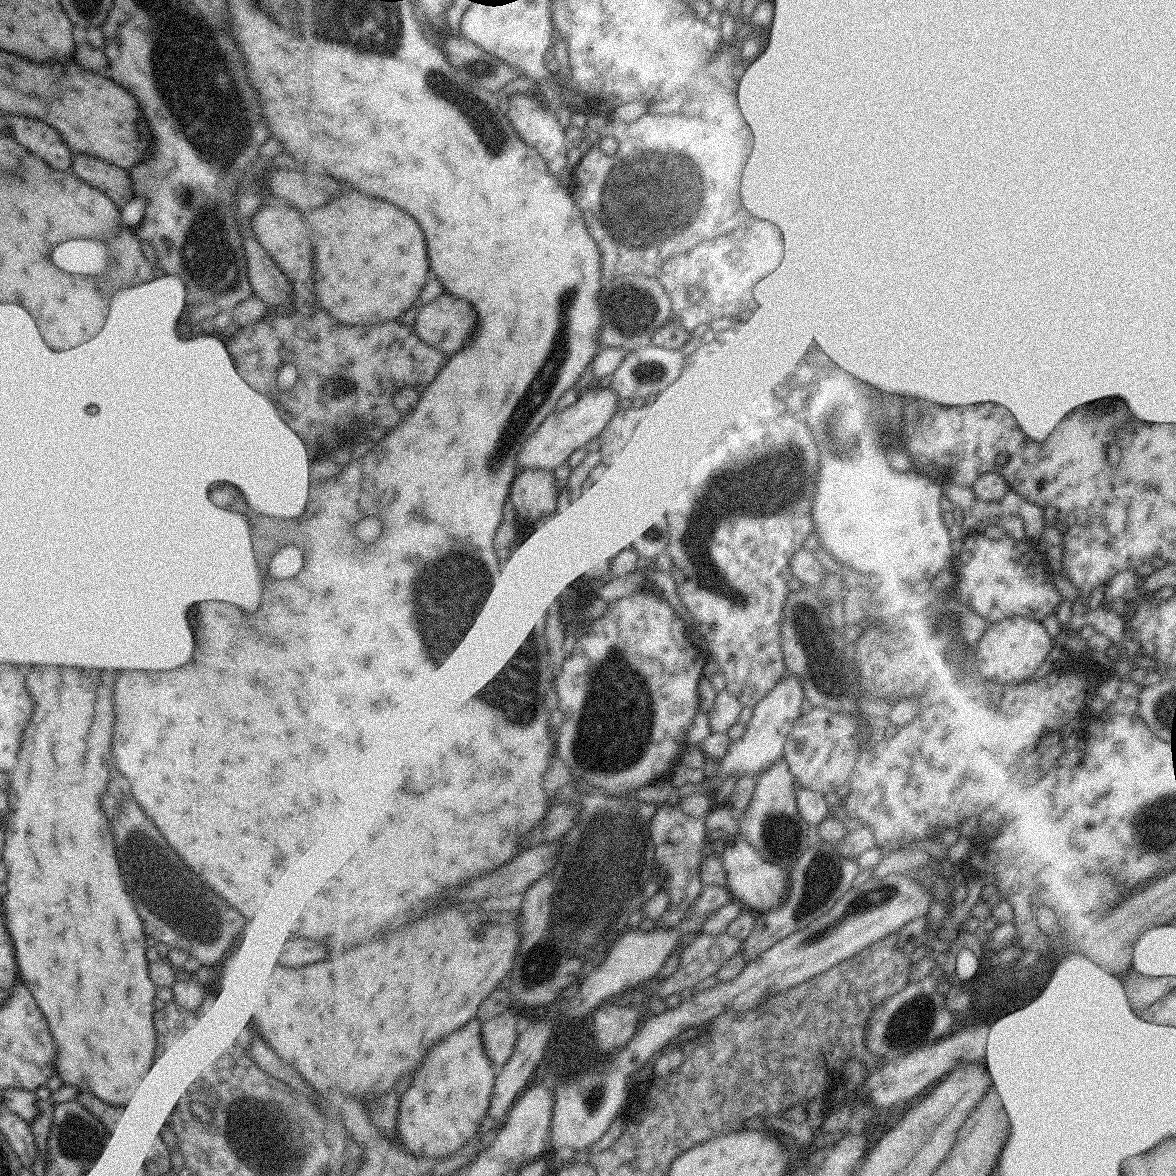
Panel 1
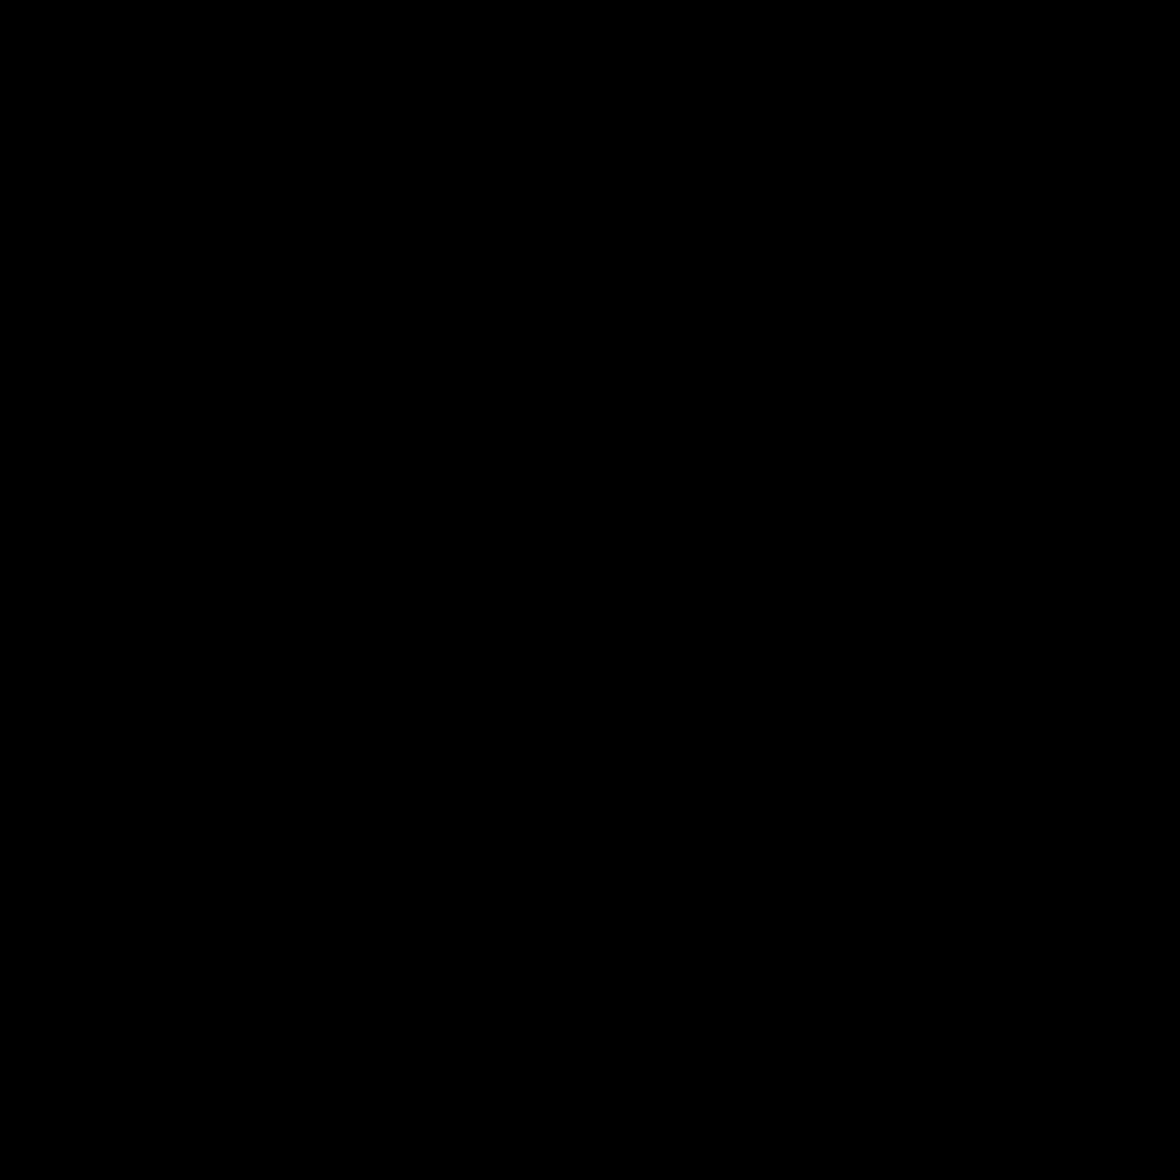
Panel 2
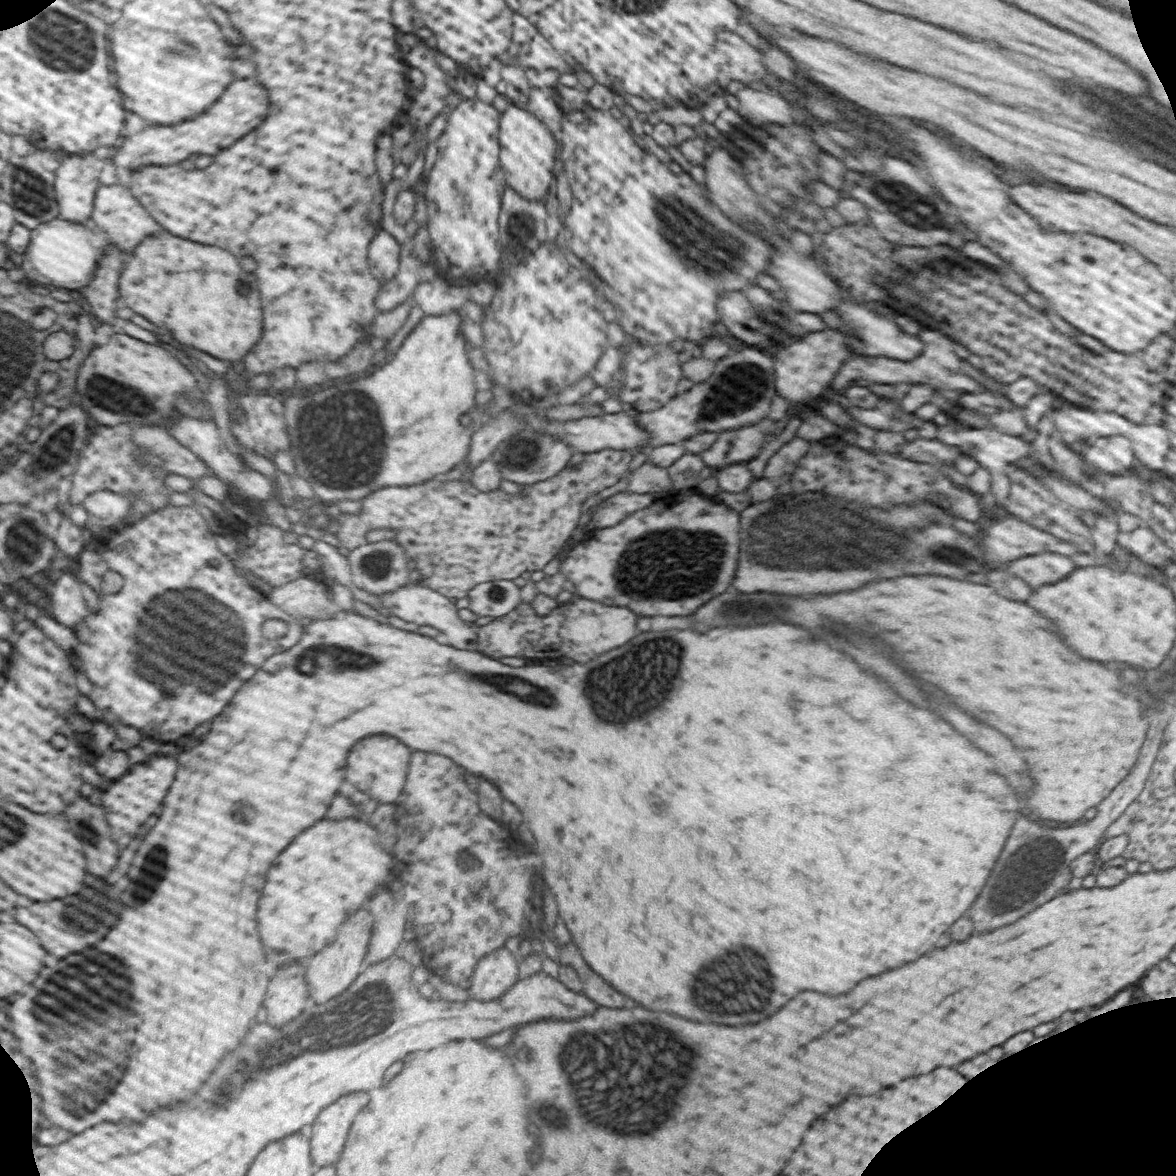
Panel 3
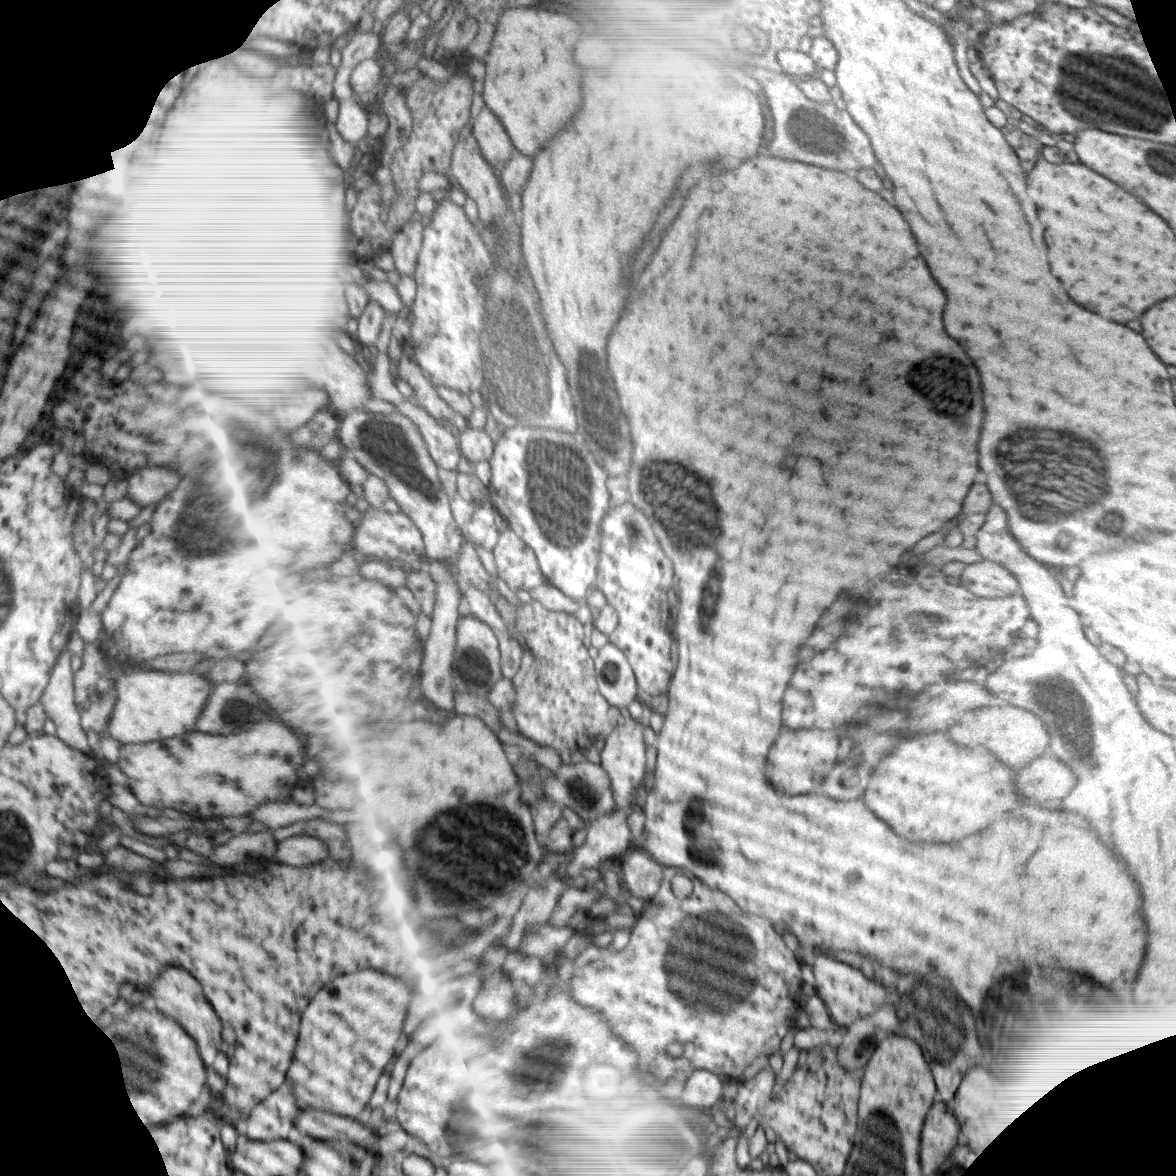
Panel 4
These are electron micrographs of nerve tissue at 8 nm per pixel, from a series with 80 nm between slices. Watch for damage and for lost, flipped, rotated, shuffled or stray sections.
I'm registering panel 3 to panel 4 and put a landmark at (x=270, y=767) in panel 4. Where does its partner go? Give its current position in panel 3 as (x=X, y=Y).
(x=465, y=245)

